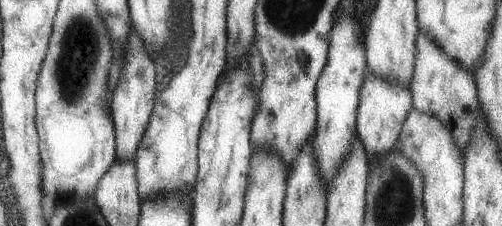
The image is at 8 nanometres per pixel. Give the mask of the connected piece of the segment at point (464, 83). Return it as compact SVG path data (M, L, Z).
M419 29L415 38L413 73L408 89L411 96L411 108L435 116L448 128L462 156L462 150L471 137L471 130L475 125L479 110L473 74L448 58L444 51Z

